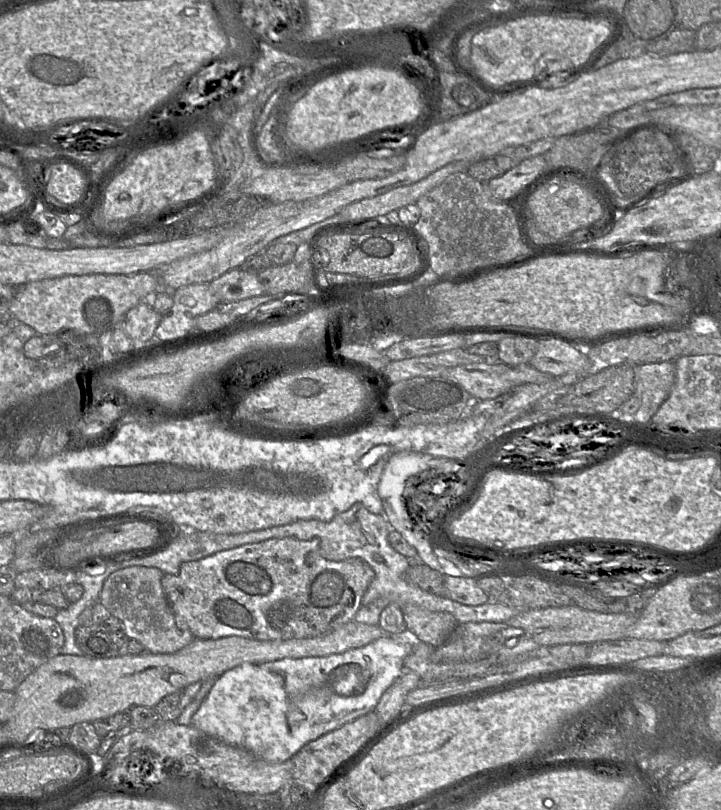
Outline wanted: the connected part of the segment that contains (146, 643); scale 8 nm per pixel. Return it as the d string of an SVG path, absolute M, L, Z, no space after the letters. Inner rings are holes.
M133 566L111 574L104 583L99 602L122 623L122 631L153 654L172 654L189 645L194 636L180 629L162 587L164 574L154 567Z

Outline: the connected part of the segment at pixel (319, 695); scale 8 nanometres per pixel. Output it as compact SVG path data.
M408 631L402 634L388 634L388 636L379 638L363 647L347 650L339 654L331 654L323 657L307 658L284 658L266 663L244 663L224 672L216 681L206 699L201 704L198 711L192 718L192 725L205 732L207 735L215 737L229 745L243 748L255 757L265 760L269 763L282 763L291 759L308 742L319 738L320 736L341 727L342 725L374 711L376 705L384 692L400 676L403 669L405 657L412 652L412 642L419 641Z

